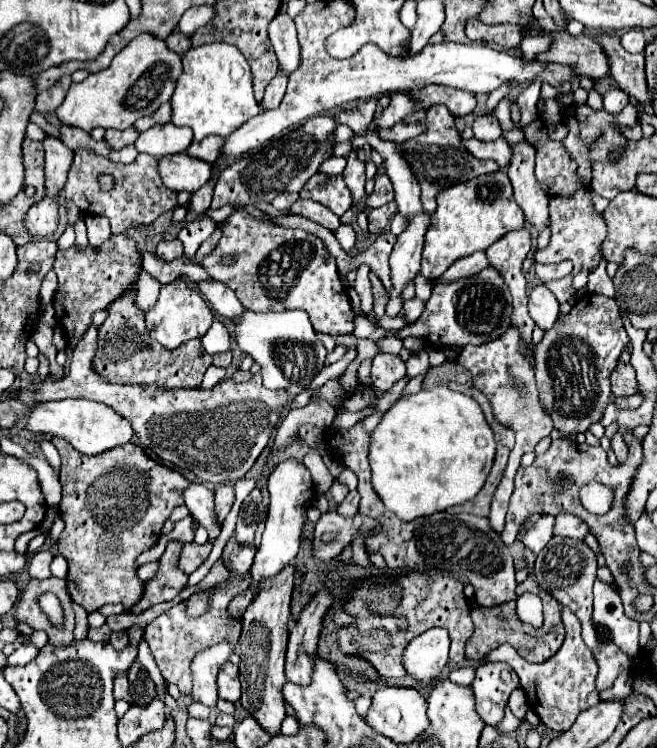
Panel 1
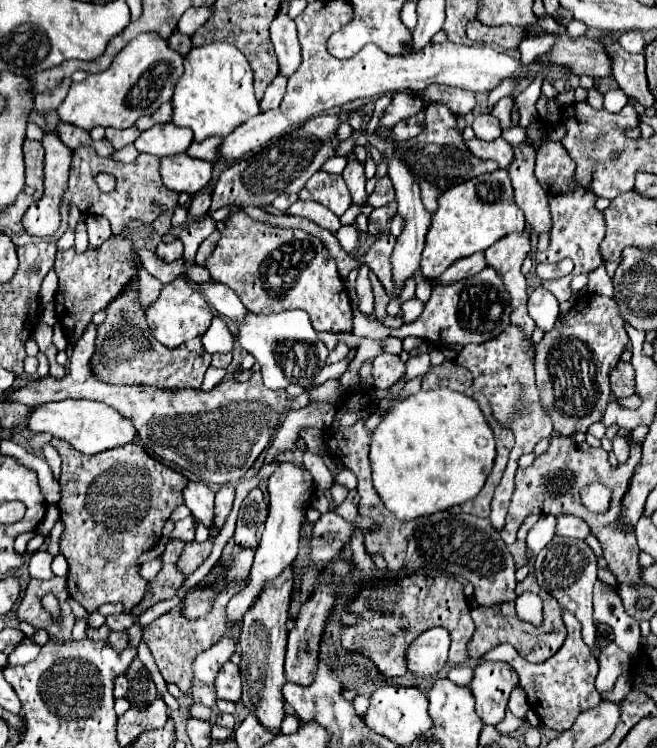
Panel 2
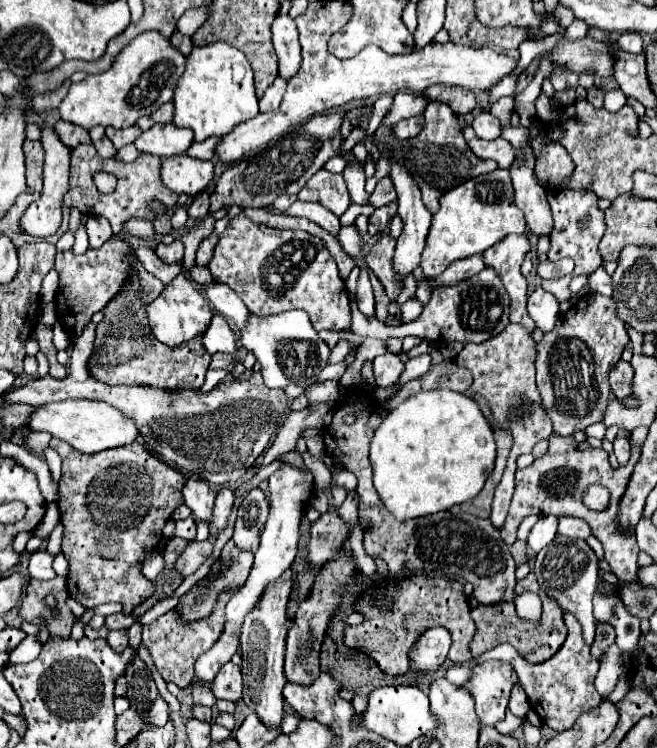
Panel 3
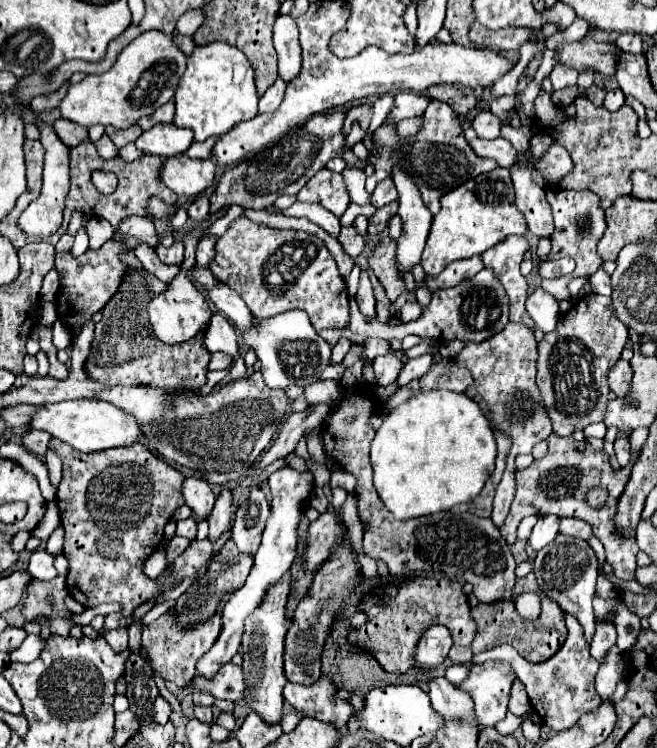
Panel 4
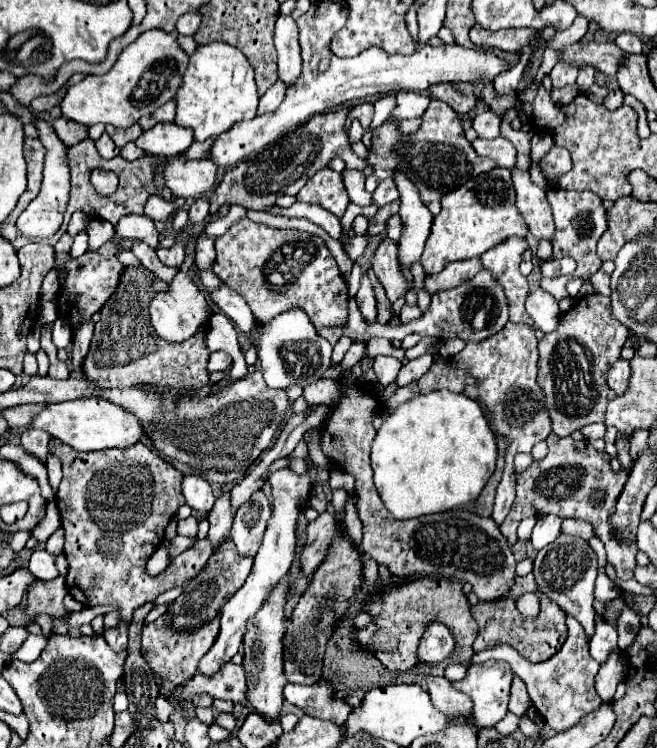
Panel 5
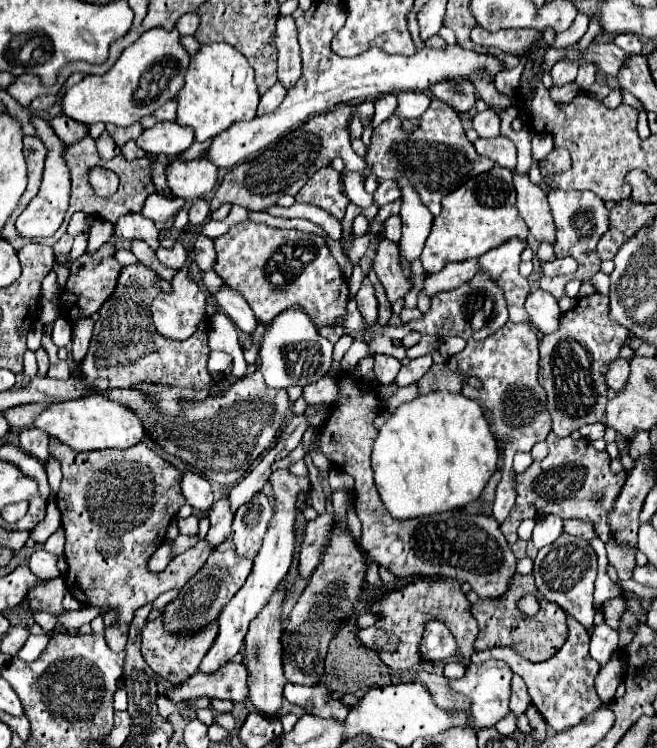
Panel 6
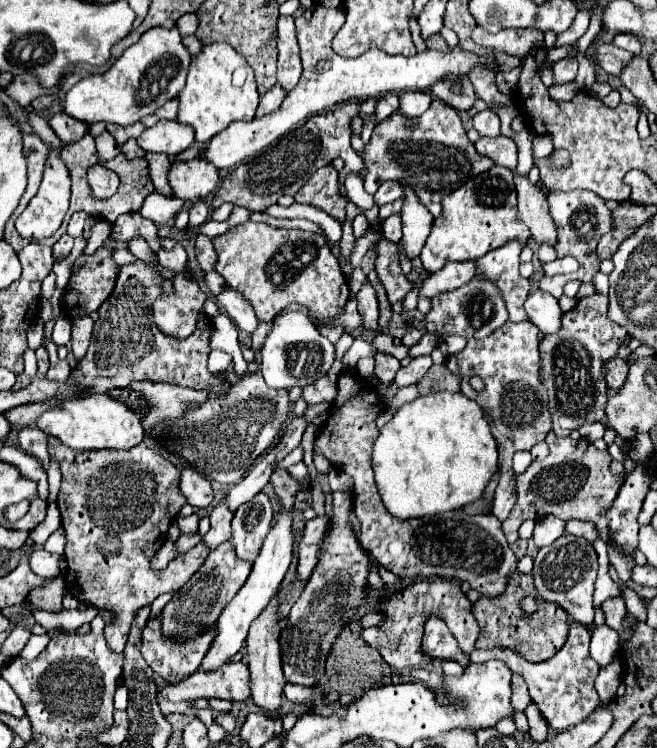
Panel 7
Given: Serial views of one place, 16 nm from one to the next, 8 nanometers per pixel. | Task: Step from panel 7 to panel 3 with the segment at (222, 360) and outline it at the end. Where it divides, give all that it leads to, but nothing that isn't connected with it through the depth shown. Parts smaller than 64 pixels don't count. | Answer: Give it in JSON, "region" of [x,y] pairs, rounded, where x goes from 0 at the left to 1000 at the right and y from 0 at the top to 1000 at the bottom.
{"region":[[[327,472],[323,475],[323,480],[318,492],[323,493],[346,493],[350,484],[355,481],[355,476],[342,472]]]}

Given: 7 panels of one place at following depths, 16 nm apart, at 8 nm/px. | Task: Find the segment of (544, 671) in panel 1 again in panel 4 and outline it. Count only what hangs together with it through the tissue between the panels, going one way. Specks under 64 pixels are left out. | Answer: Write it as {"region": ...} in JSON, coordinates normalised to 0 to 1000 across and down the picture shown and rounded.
{"region":[[[861,824],[861,837],[865,837],[865,853],[855,861],[855,866],[831,885],[822,888],[810,888],[804,882],[798,882],[776,861],[767,864],[755,864],[749,869],[731,872],[718,880],[718,885],[740,885],[740,882],[767,882],[779,890],[779,896],[785,898],[785,904],[798,912],[801,925],[807,930],[807,941],[810,947],[819,952],[819,957],[828,963],[828,968],[834,968],[840,976],[855,979],[871,973],[883,957],[889,957],[892,952],[901,952],[904,947],[910,947],[916,941],[910,925],[904,922],[904,904],[910,898],[910,885],[898,877],[898,864],[889,853],[889,842],[883,837],[883,832],[874,824]]]}

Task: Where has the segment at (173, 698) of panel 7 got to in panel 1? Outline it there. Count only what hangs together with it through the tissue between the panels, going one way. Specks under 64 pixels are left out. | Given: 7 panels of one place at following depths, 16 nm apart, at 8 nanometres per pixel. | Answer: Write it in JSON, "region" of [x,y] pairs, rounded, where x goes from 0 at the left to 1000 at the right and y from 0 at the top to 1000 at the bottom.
{"region":[[[341,885],[332,898],[329,914],[332,914],[332,933],[350,936],[350,939],[362,939],[365,936],[368,917],[365,917],[362,890],[356,890],[353,885]]]}

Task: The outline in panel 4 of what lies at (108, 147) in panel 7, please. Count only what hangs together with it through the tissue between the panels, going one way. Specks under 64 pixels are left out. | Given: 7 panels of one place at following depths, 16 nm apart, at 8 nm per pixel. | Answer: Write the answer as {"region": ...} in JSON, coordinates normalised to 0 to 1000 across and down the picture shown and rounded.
{"region":[[[161,179],[152,184],[152,198],[149,198],[149,206],[152,206],[155,211],[174,211],[174,209],[180,209],[180,201],[174,198],[170,187],[164,187],[164,182],[161,182]]]}

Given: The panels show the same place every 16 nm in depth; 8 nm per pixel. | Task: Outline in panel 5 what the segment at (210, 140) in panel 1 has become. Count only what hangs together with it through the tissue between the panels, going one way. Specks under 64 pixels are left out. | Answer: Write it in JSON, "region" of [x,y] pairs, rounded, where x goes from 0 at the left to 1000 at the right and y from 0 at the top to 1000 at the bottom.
{"region":[[[314,187],[314,190],[295,190],[283,203],[280,203],[280,211],[314,211],[317,209],[317,201],[323,195],[323,187]]]}

